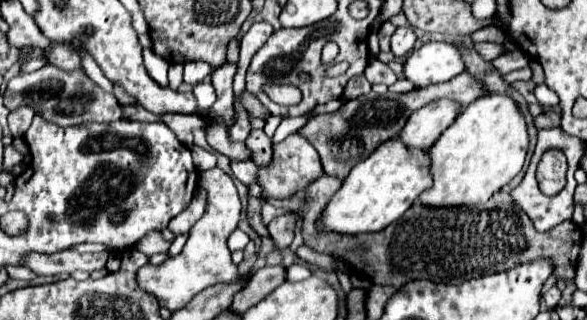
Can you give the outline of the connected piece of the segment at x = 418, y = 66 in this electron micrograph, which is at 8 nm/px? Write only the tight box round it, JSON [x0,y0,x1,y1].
[405,42,465,88]

